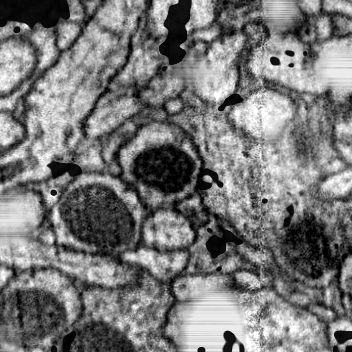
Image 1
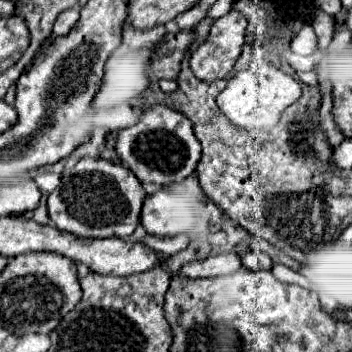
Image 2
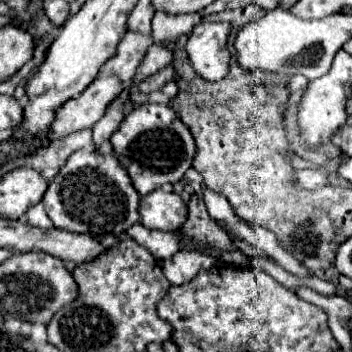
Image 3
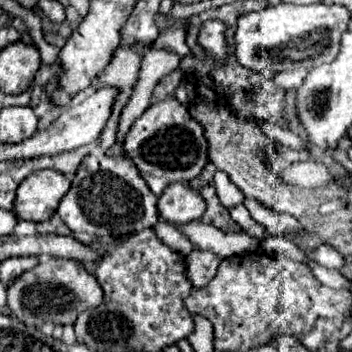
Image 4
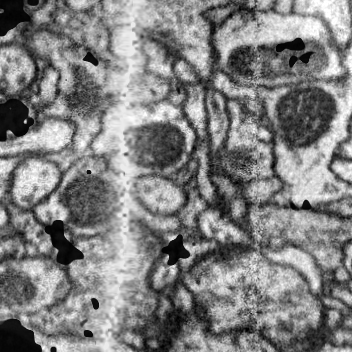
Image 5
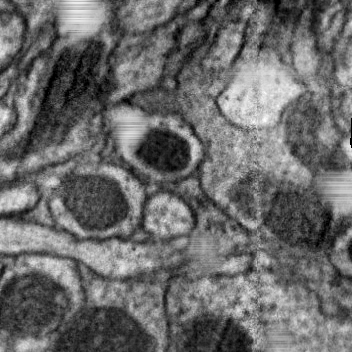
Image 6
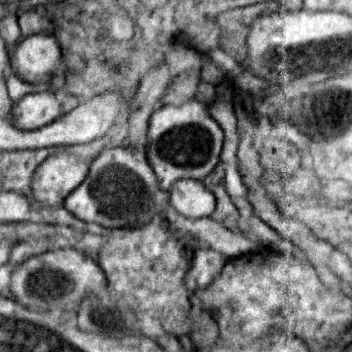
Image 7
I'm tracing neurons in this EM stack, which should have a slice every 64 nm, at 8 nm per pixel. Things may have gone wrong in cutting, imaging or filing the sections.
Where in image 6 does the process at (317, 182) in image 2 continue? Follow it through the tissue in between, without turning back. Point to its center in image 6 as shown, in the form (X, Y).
(291, 184)

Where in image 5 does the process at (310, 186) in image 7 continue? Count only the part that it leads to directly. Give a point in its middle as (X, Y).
(257, 193)

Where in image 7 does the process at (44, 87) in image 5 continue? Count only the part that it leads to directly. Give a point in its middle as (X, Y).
(76, 51)

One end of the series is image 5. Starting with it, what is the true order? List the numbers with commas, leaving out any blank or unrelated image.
5, 7, 4, 3, 1, 2, 6

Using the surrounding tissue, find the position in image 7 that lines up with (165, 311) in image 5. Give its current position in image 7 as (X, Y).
(197, 312)

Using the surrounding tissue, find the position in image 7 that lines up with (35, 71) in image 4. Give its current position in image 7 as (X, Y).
(55, 60)

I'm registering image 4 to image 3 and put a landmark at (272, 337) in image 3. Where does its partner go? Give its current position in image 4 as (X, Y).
(301, 325)

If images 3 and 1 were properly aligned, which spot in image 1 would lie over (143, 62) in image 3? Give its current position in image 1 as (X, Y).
(148, 80)

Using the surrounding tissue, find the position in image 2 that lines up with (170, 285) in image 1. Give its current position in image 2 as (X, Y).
(167, 267)

